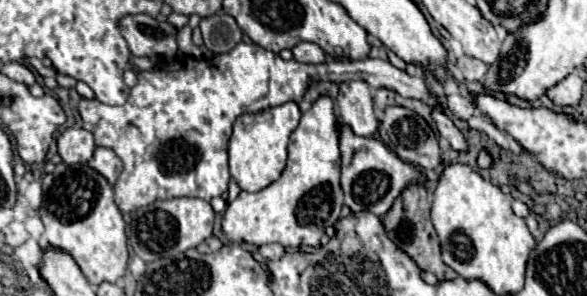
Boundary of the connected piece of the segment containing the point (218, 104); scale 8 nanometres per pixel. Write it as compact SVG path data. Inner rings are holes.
M240 42L232 52L216 55L209 62L176 57L150 72L138 72L138 84L130 90L126 104L108 106L94 98L80 98L78 112L82 116L82 128L94 134L96 146L114 150L124 162L124 170L114 184L114 198L122 212L178 196L210 202L230 182L228 140L234 120L244 112L260 112L288 100L300 102L308 84L318 80L364 80L372 88L388 88L406 98L424 100L434 108L440 106L430 96L424 78L410 76L384 60L364 58L302 64L282 60L276 52L256 44Z

